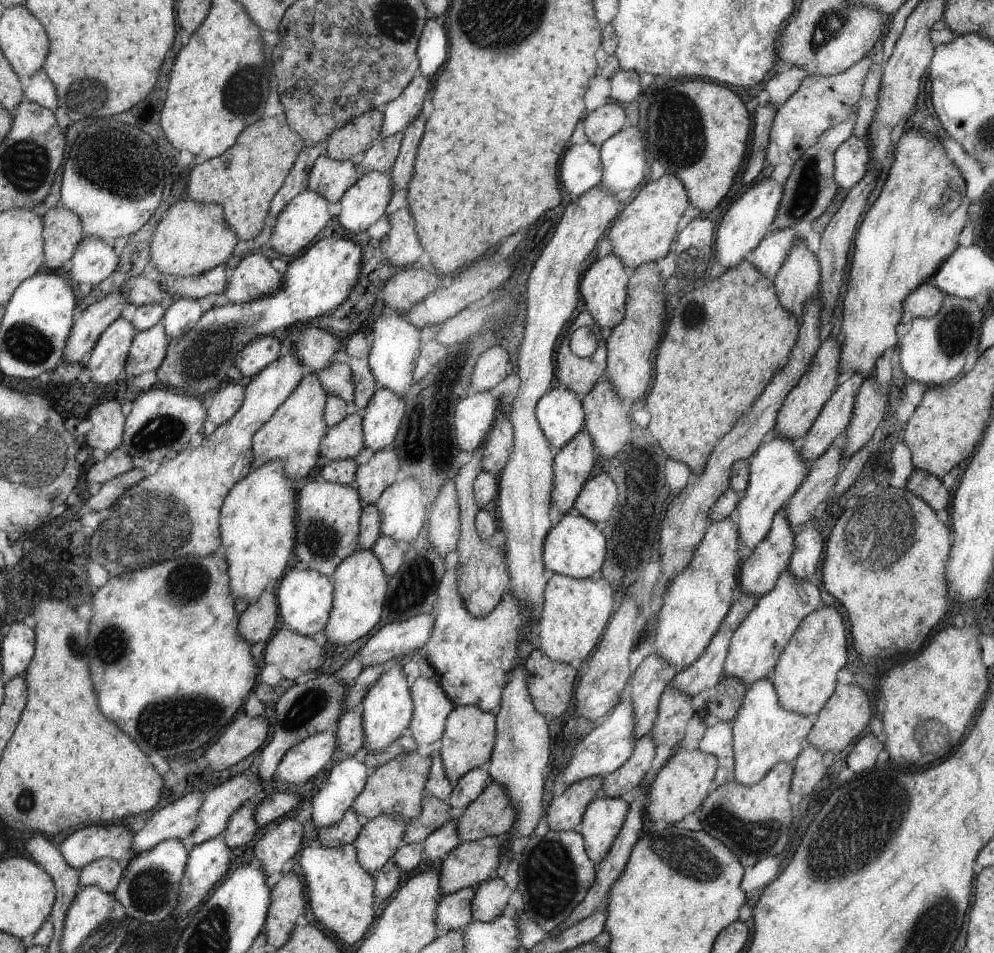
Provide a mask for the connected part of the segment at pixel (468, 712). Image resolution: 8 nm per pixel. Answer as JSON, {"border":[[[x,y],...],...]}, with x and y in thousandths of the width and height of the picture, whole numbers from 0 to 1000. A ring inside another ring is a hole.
{"border":[[[458,741],[451,751],[448,768],[443,775],[442,792],[444,793],[448,811],[458,823],[470,810],[483,807],[495,795],[496,784],[499,781],[500,752],[480,741]]]}

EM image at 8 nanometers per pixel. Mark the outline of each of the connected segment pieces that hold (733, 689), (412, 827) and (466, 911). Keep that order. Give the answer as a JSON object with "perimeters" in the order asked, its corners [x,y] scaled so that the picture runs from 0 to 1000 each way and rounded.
{"perimeters":[[[[726,711],[723,717],[722,731],[719,736],[714,737],[712,749],[727,759],[736,760],[746,741],[752,721],[752,718],[744,712]]],[[[428,835],[427,850],[419,859],[411,859],[411,867],[407,871],[408,885],[425,885],[440,869],[453,860],[453,845],[449,839],[438,835]]],[[[481,928],[479,931],[466,932],[458,937],[453,937],[449,939],[445,944],[443,952],[440,953],[440,971],[451,977],[463,977],[468,973],[473,966],[476,965],[474,960],[474,946],[477,942],[479,933],[483,930]]]]}

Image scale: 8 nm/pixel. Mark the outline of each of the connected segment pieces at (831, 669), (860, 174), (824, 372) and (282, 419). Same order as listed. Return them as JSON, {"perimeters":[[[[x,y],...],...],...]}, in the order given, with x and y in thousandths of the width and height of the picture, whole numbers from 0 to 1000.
{"perimeters":[[[[826,636],[816,642],[790,678],[777,707],[776,715],[785,739],[797,747],[820,754],[842,722],[841,707],[853,695],[851,678],[853,667],[849,651],[839,637]]],[[[859,142],[840,157],[839,164],[839,187],[849,199],[861,196],[870,187],[877,170],[873,147]]],[[[832,349],[827,358],[826,365],[819,373],[819,378],[815,381],[814,389],[810,390],[808,397],[791,414],[790,422],[787,423],[783,433],[782,447],[779,455],[793,459],[805,463],[813,455],[815,448],[821,443],[826,434],[827,427],[837,418],[842,407],[842,401],[846,390],[846,361]]],[[[312,391],[304,398],[299,409],[280,427],[275,439],[262,452],[256,454],[254,468],[256,491],[282,482],[287,488],[287,496],[295,505],[304,507],[311,502],[322,477],[324,461],[331,452],[327,444],[327,424],[330,418],[331,412],[327,410],[318,391]]]]}

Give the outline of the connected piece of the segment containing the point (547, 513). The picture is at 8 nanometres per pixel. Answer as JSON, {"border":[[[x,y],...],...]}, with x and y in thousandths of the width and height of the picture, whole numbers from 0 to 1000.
{"border":[[[598,196],[579,213],[567,220],[555,252],[545,262],[539,279],[533,288],[526,317],[526,336],[529,340],[527,356],[522,363],[521,389],[524,403],[517,419],[513,441],[518,449],[518,465],[509,489],[501,498],[502,513],[496,535],[501,541],[502,554],[509,561],[510,587],[513,588],[513,604],[516,613],[513,622],[519,624],[534,640],[538,656],[547,636],[548,617],[556,600],[549,598],[547,571],[549,562],[569,539],[558,532],[556,512],[558,482],[553,472],[551,459],[539,441],[541,422],[555,405],[557,399],[557,365],[559,355],[567,346],[569,338],[577,334],[577,325],[584,317],[586,279],[600,260],[600,254],[612,246],[616,233],[626,220],[624,212],[608,196]]]}

